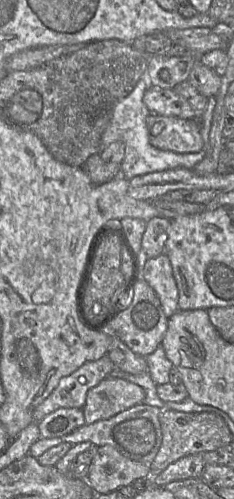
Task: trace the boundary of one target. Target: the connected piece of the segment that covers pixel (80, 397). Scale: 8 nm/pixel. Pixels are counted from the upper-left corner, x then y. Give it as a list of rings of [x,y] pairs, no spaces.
[[[105,355],[84,363],[70,375],[62,377],[52,393],[34,409],[34,420],[39,422],[59,408],[83,409],[89,389],[109,377],[114,368],[111,359]]]

